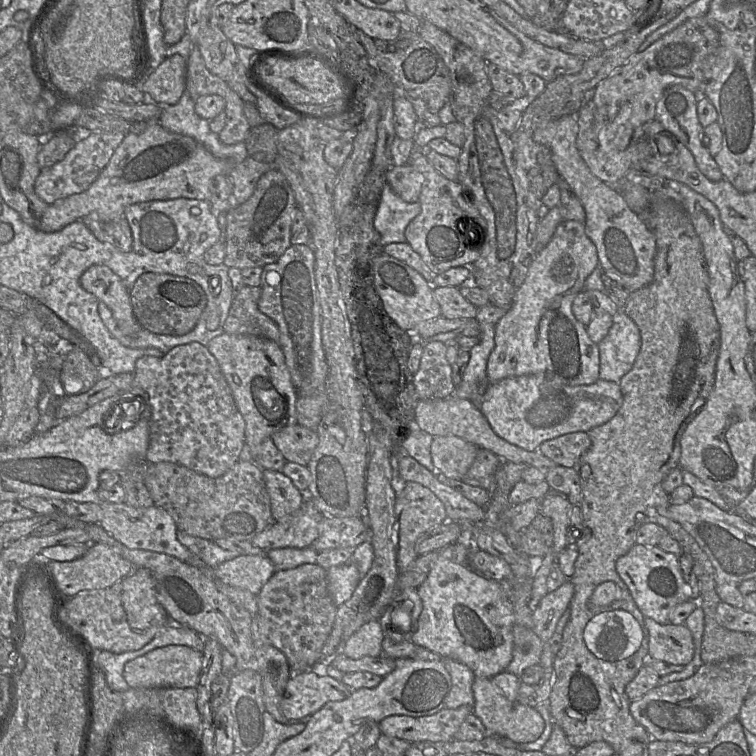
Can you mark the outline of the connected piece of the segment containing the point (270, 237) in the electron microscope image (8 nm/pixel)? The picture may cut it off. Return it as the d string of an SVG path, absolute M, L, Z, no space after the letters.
M276 168L267 171L259 178L251 197L225 214L226 252L223 263L242 270L276 262L291 245L295 210L294 194L285 176Z

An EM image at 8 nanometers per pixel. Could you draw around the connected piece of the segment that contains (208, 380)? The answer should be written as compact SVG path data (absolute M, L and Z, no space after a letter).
M198 342L179 345L172 348L162 357L142 356L136 361L135 370L133 372L134 381L142 388L149 397L148 406L150 410L149 417L149 446L145 455L145 460L149 463L172 462L185 466L197 473L203 474L211 478L217 478L225 474L233 465L239 461L243 446L245 444L245 421L239 412L233 399L231 390L223 376L218 362L210 353L208 348Z

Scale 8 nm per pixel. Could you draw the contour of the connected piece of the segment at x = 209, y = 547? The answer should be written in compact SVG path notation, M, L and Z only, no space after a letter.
M178 530L177 539L181 545L200 558L209 568L216 568L220 564L238 557L236 551L219 547L215 542L203 538L190 536Z

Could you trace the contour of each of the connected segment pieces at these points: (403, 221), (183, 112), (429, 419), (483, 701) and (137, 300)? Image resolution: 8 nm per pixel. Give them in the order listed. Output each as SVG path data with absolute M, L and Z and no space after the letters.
M386 183L374 217L374 227L379 233L382 245L406 242L405 229L420 211L419 202L403 201Z
M187 89L175 105L159 105L163 108L158 122L166 130L195 139L220 159L239 163L248 156L245 142L226 145L210 130L210 121L195 112L195 101Z
M455 395L441 400L419 400L415 408L414 421L419 429L434 437L446 435L459 437L476 445L478 448L493 452L503 461L526 464L543 471L547 471L556 465L556 463L543 456L538 450L527 451L500 438L494 433L478 407L470 400L461 399Z
M475 677L473 685L472 713L477 716L489 735L508 739L517 744L530 743L537 740L545 729L545 722L541 714L534 707L511 702L503 692L492 683L490 678Z
M144 273L130 290L134 315L142 328L155 334L181 336L197 324L207 305L207 295L195 281L171 274Z

